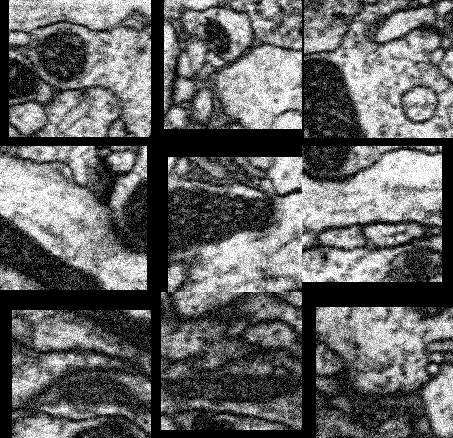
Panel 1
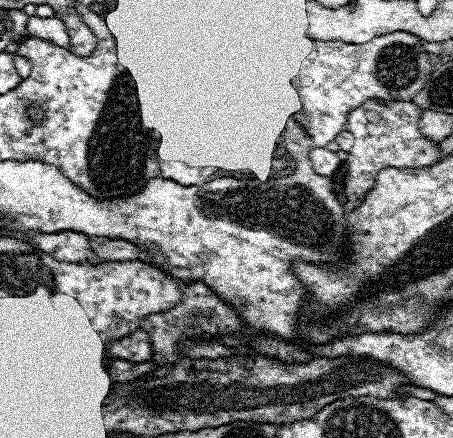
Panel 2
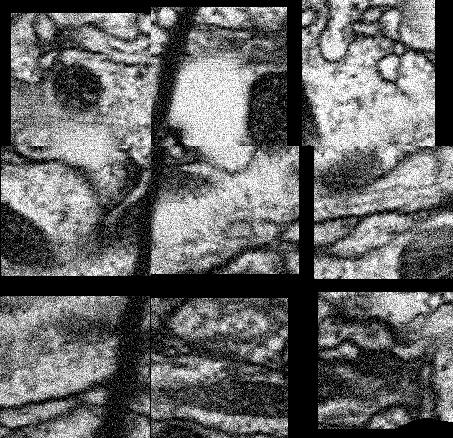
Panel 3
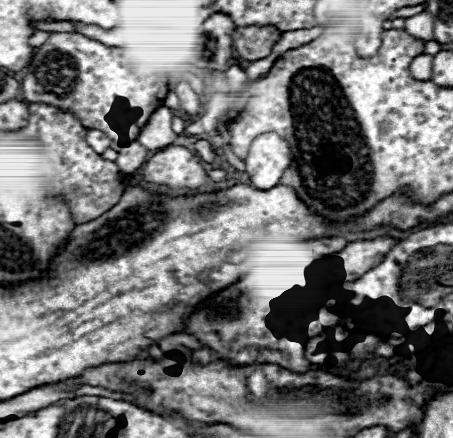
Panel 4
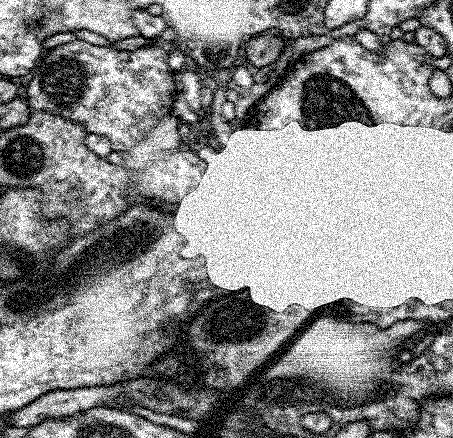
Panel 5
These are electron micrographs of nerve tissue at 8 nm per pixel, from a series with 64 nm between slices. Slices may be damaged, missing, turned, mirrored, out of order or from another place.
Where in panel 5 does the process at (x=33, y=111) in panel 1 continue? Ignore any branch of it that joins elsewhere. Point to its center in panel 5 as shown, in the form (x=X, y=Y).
(x=17, y=113)

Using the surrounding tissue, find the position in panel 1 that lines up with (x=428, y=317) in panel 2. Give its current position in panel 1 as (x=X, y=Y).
(x=35, y=335)

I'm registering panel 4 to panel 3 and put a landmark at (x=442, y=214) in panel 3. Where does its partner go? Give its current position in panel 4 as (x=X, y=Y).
(x=436, y=233)

